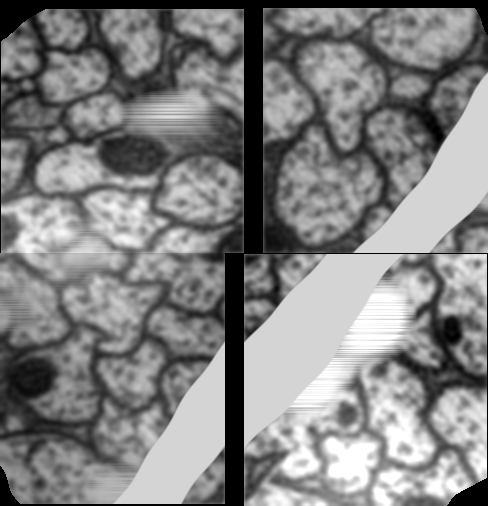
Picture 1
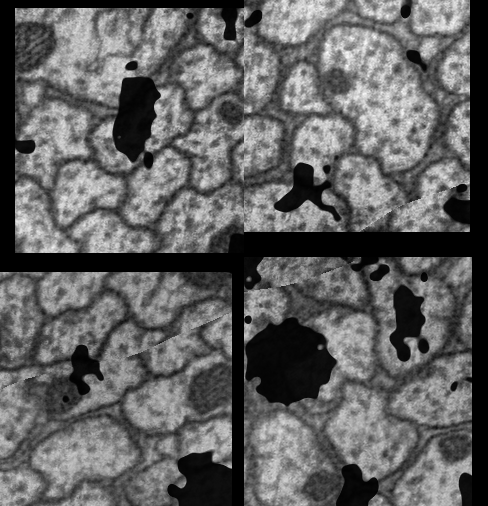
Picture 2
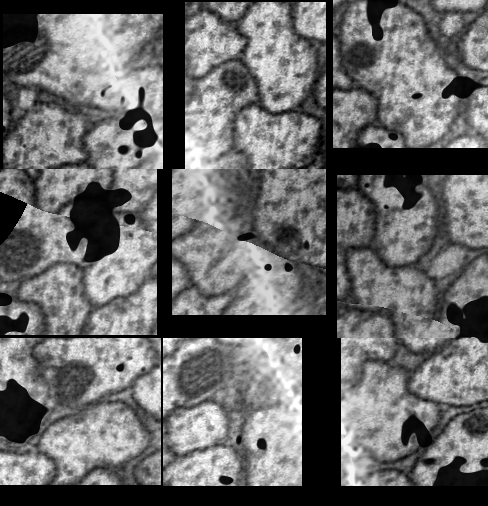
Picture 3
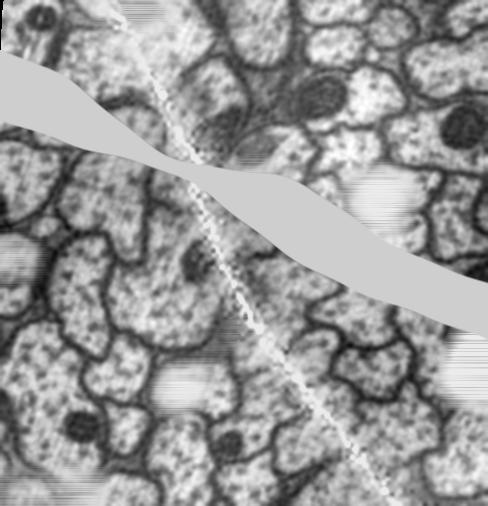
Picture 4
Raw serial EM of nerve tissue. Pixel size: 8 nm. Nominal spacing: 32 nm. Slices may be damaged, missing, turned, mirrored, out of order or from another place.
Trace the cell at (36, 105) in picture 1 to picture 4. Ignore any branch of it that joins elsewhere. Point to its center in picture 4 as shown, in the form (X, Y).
(392, 24)

